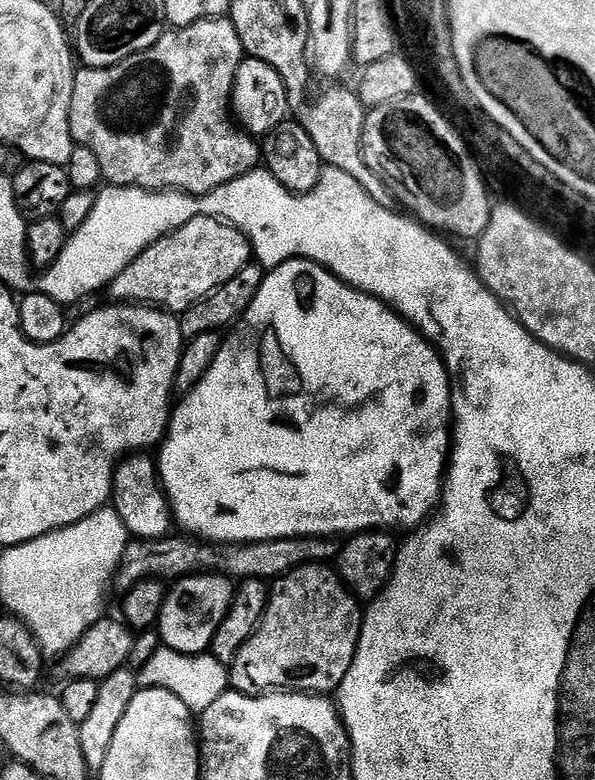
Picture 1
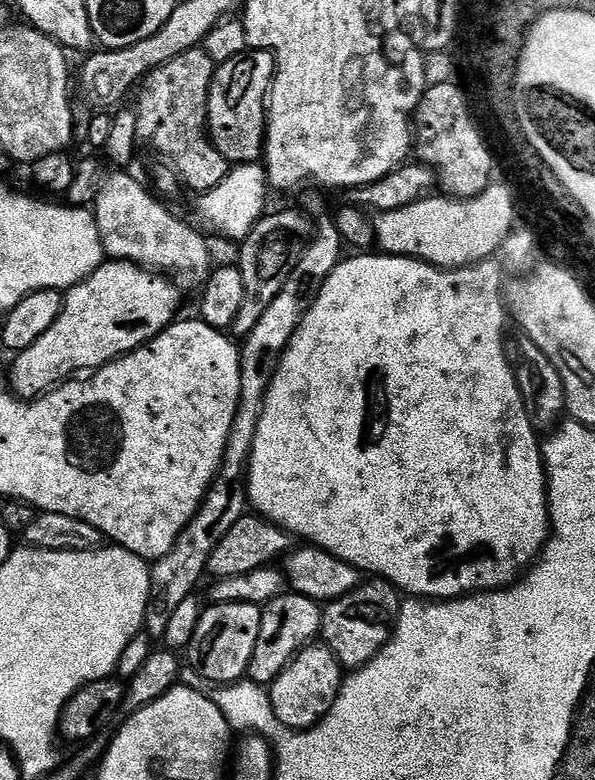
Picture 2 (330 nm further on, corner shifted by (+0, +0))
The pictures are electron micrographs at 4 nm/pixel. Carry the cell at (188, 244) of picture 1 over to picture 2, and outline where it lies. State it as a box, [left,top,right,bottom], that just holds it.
[10,259,181,400]

